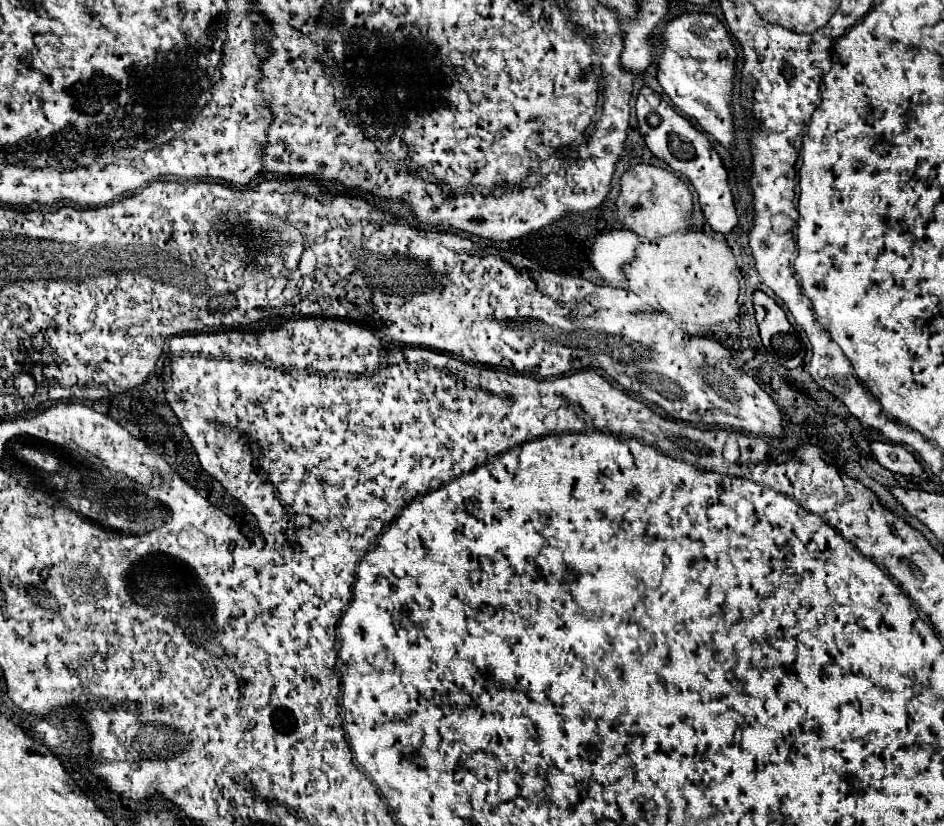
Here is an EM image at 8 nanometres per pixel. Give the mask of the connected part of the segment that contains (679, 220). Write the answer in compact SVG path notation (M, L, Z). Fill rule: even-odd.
M647 163L629 167L621 177L621 193L617 197L617 217L625 229L647 237L659 239L677 229L687 227L693 201L687 185L671 171Z

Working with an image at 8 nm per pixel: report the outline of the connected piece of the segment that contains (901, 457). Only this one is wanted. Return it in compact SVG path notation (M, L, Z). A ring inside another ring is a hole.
M873 441L871 443L871 451L873 451L875 459L885 469L889 469L893 473L901 473L901 475L911 475L911 477L927 479L927 473L923 469L923 465L909 451L905 451L901 445Z

